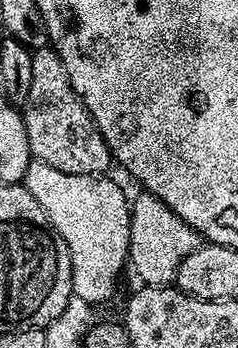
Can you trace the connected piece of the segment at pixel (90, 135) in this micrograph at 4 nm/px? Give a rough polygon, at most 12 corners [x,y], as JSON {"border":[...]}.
{"border":[[34,48],[21,105],[32,156],[103,175],[105,137],[61,57]]}

